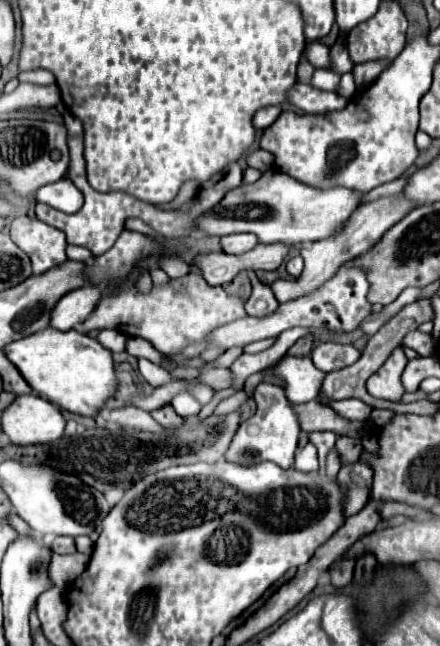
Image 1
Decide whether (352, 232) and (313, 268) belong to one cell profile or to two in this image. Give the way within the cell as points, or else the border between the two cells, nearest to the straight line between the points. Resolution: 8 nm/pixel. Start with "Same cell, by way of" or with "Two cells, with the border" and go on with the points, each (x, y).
Same cell, by way of (333, 253)

